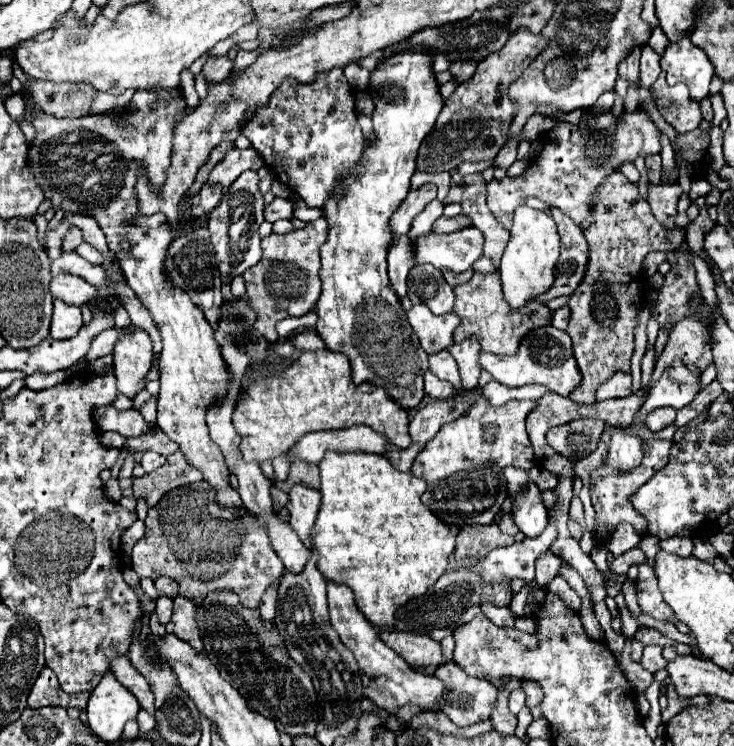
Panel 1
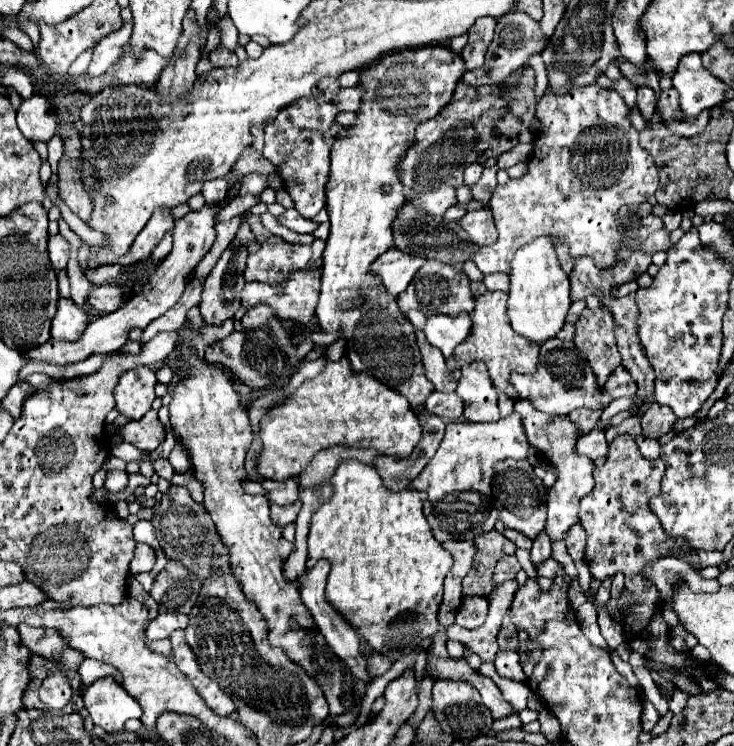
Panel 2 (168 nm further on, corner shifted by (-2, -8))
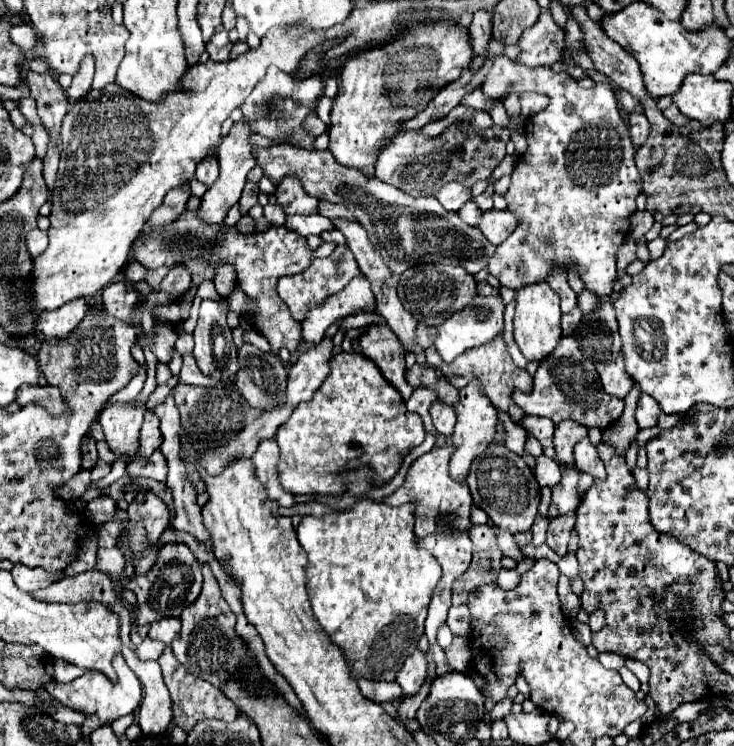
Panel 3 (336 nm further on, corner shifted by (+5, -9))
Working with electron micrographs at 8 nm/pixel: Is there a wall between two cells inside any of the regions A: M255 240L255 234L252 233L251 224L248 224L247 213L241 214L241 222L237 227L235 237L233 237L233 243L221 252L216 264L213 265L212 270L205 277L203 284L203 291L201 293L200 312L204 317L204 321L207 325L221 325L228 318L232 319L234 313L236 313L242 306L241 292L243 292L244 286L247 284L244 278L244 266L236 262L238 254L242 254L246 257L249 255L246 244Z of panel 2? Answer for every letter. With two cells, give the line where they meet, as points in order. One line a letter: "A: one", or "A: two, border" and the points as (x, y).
A: one

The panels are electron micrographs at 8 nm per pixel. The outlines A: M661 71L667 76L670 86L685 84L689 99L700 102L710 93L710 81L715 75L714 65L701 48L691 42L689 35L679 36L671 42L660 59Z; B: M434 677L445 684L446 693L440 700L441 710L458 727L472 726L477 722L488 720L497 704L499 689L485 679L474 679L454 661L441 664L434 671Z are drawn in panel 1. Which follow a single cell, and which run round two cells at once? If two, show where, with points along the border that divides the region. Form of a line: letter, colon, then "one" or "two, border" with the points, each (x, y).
A: one
B: one

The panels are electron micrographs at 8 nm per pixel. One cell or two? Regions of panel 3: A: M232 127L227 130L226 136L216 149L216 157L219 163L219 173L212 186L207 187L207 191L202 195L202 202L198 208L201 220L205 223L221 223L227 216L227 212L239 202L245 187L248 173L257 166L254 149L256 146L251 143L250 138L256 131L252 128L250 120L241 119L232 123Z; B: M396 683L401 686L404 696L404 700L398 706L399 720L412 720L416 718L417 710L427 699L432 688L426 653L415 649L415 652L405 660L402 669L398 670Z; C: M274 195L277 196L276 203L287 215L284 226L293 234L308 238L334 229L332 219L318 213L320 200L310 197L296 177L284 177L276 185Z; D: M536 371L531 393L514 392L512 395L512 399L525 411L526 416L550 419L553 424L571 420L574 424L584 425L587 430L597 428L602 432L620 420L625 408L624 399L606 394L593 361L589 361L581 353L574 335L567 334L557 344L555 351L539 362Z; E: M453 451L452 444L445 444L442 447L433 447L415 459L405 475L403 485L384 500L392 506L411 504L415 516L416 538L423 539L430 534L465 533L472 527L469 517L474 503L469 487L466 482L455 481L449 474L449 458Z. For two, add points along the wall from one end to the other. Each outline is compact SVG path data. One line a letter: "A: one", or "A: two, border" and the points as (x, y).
A: one
B: two, border (428, 677), (414, 693), (404, 698)
C: two, border (317, 212), (302, 214), (287, 216)
D: one
E: one

